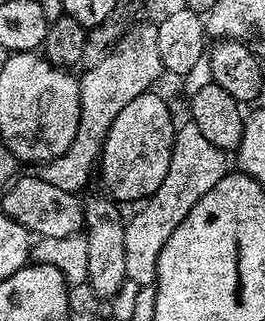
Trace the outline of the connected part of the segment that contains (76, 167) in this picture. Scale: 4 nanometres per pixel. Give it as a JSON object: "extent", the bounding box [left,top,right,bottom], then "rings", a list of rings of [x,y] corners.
{"extent":[37,23,161,193],"rings":[[[154,23],[143,24],[135,33],[124,35],[115,45],[115,49],[104,60],[97,62],[97,66],[86,69],[82,73],[84,76],[78,77],[81,118],[77,134],[69,150],[65,150],[65,154],[57,158],[48,160],[38,169],[37,175],[60,190],[82,193],[91,167],[94,169],[100,159],[103,139],[107,134],[105,122],[113,122],[117,114],[124,110],[133,98],[137,98],[139,90],[152,91],[147,84],[147,78],[153,78],[153,62],[157,60],[161,60],[161,54],[157,54],[157,27]]]}

